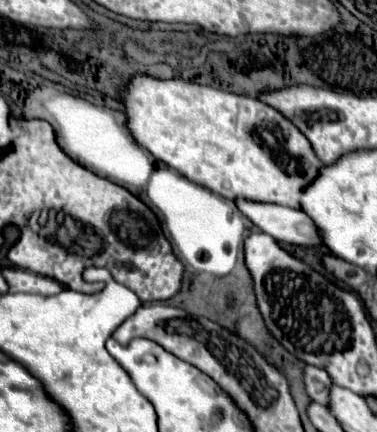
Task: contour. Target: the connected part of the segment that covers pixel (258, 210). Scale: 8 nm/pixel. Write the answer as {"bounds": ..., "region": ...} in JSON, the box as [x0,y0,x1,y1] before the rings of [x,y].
{"bounds":[234,197,322,247],"region":[[[244,197],[234,199],[234,203],[258,229],[268,233],[276,241],[304,245],[304,247],[318,245],[322,241],[312,219],[300,209],[250,201]]]}

